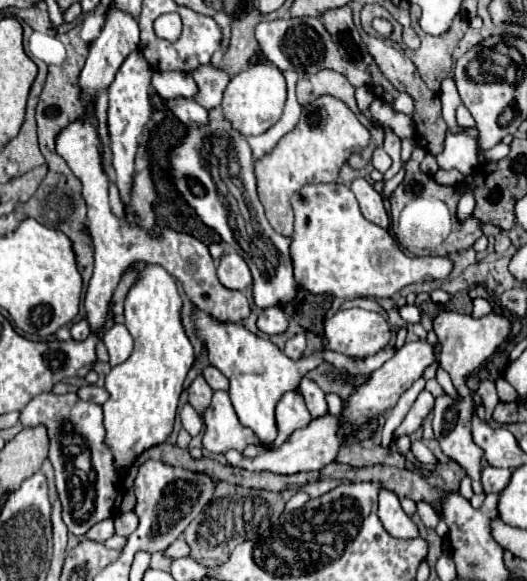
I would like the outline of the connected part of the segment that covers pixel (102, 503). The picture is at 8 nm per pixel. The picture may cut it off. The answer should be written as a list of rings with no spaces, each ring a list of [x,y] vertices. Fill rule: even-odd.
[[[41,393],[33,397],[21,411],[21,423],[23,427],[37,427],[39,423],[43,423],[49,431],[51,441],[49,459],[55,467],[57,493],[63,503],[63,521],[69,527],[69,531],[77,537],[83,537],[95,523],[109,519],[117,497],[115,491],[117,473],[109,445],[105,443],[101,405],[81,401],[77,393],[65,393],[65,395]],[[65,423],[73,427],[75,439],[69,439],[67,435],[61,433]]]

